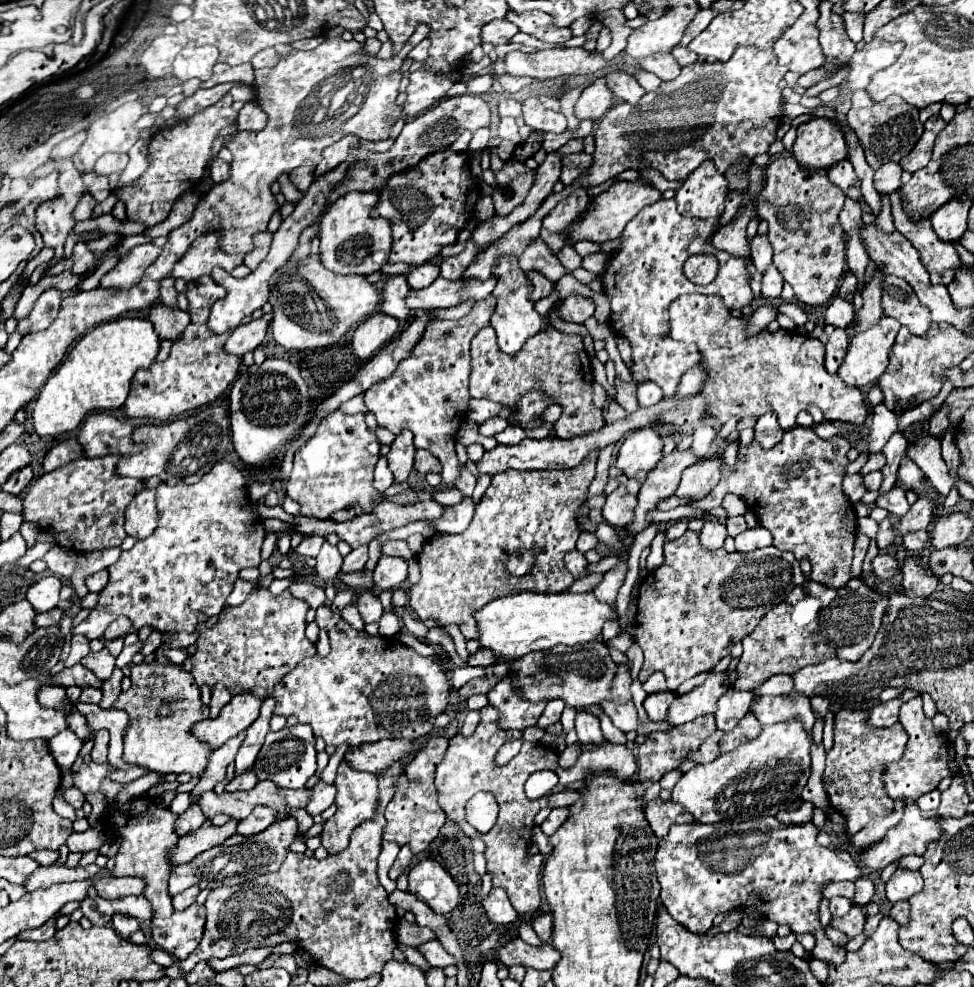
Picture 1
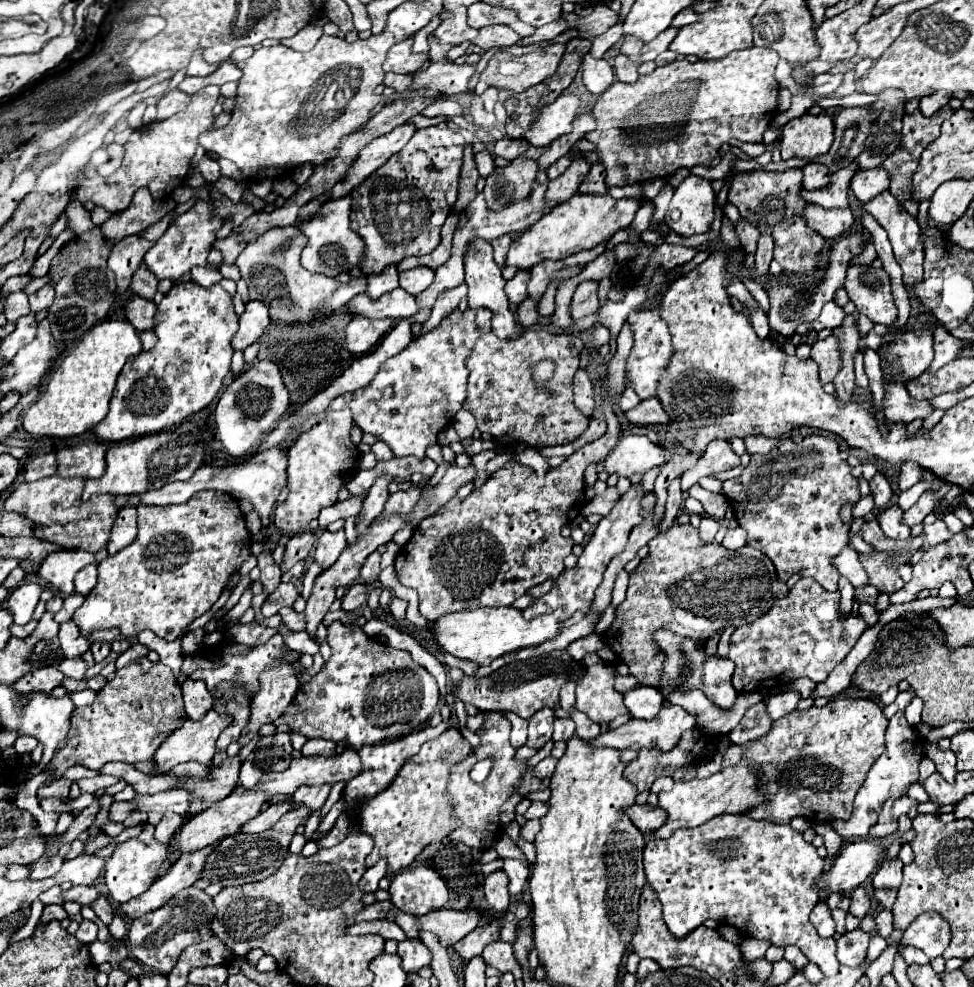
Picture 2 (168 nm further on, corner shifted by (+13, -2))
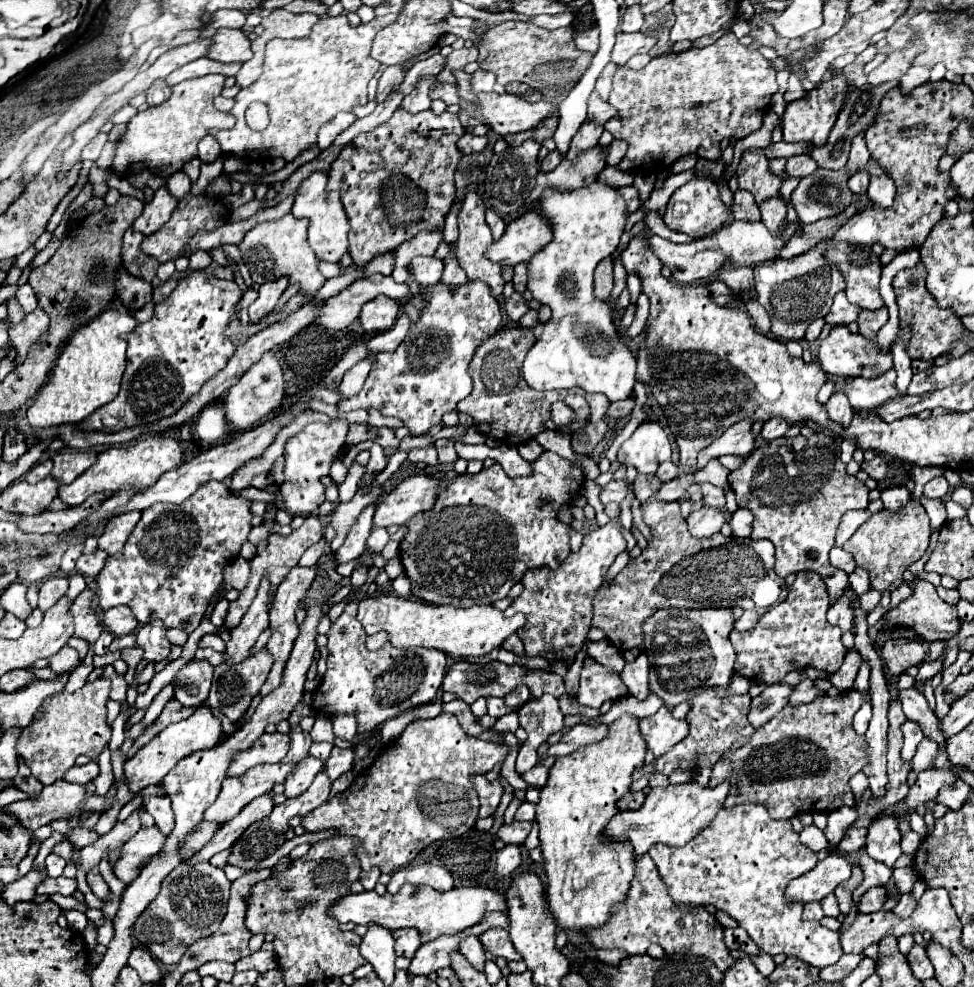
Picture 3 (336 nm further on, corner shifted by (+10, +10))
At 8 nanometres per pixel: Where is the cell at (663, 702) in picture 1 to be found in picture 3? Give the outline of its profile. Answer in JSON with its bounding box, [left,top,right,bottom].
[620,655,652,701]

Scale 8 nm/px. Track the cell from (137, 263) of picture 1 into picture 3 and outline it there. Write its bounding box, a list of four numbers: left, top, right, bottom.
[132,187,178,235]

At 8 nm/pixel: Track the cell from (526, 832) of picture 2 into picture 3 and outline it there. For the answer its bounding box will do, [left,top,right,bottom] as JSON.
[498,821,532,845]

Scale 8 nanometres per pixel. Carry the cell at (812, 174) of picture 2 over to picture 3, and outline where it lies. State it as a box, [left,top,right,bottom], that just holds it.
[786,155,820,179]

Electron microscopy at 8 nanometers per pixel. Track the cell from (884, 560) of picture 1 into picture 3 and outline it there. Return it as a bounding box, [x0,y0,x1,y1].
[830,547,856,573]

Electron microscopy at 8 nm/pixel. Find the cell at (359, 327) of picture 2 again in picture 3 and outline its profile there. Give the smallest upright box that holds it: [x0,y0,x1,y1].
[358,297,400,335]

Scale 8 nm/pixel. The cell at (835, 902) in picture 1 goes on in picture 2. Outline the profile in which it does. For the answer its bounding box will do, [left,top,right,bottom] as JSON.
[809,903,835,937]

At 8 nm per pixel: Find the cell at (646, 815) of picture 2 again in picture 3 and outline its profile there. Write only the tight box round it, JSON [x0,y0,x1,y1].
[616,791,644,811]

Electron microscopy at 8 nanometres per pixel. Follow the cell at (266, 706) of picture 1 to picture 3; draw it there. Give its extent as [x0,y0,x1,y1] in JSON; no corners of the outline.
[262,565,316,695]

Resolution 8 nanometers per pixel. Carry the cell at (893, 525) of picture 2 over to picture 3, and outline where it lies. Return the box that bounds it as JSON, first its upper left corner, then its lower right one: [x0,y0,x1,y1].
[882,485,910,513]

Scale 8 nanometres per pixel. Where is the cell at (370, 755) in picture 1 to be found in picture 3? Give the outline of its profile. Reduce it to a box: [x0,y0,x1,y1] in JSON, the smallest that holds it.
[204,763,298,823]

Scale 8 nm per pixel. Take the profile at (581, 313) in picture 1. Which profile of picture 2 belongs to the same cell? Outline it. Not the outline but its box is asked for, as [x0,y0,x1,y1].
[569,281,599,319]

